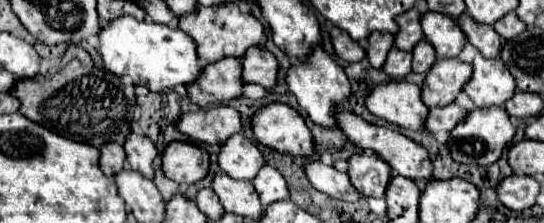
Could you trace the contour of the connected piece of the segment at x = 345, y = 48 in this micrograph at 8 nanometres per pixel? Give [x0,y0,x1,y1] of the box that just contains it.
[330,28,366,62]

